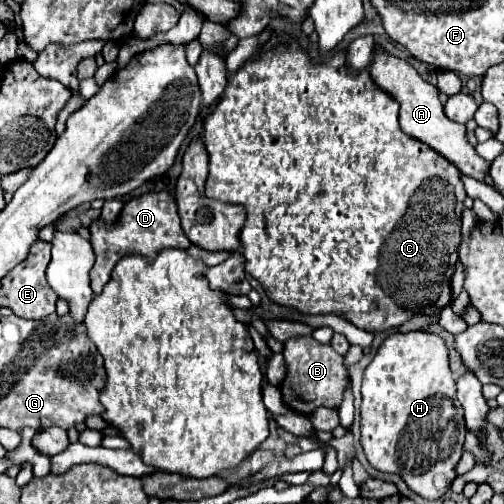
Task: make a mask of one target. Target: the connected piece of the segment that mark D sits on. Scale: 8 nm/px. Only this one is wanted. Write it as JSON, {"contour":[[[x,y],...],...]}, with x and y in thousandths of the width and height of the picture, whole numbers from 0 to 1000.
{"contour":[[[296,381],[276,393],[264,393],[248,405],[244,429],[228,452],[204,452],[196,440],[181,444],[181,488],[188,500],[188,524],[181,532],[181,571],[188,583],[204,575],[212,548],[220,540],[220,524],[244,508],[244,500],[284,500],[300,508],[300,500],[315,500],[315,492],[375,492],[379,480],[359,452],[359,437],[351,425],[351,405],[335,381]]]}

